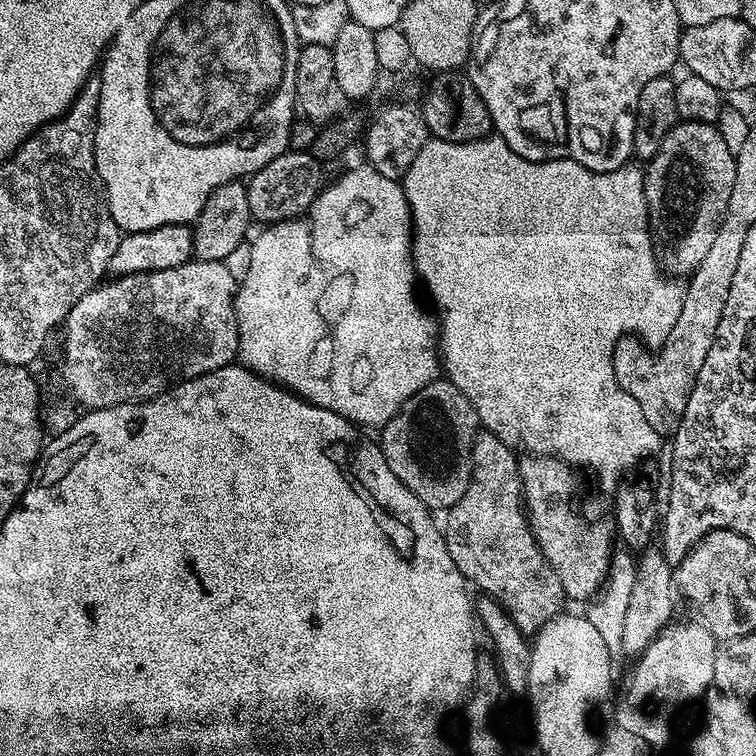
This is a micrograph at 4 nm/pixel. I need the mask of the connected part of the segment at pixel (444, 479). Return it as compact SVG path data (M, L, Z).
M438 378L430 382L418 394L414 394L400 407L390 418L387 424L383 425L381 436L378 436L378 443L386 458L386 466L394 470L398 482L402 482L428 507L429 510L447 510L455 506L466 494L472 477L472 447L478 435L480 419L466 394L458 390L447 378Z

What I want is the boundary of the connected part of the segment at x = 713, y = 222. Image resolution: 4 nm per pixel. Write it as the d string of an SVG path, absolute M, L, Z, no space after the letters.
M680 122L668 131L668 137L662 142L658 154L647 165L644 177L648 226L652 230L652 242L661 269L667 270L673 277L684 278L694 271L698 262L702 262L702 257L709 252L714 242L714 234L718 234L718 226L726 214L730 190L734 190L735 173L736 157L726 146L716 126Z

